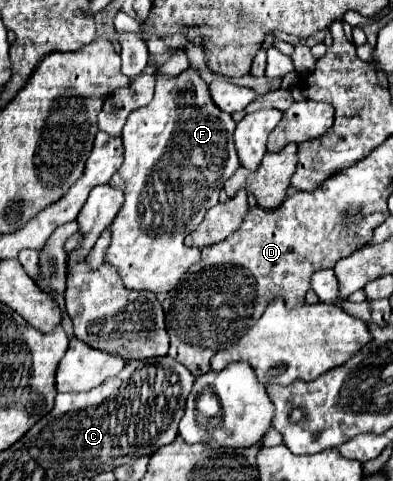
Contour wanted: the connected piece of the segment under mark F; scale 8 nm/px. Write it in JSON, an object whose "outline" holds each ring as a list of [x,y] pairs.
{"outline":[[[188,67],[174,77],[160,71],[156,73],[154,99],[148,105],[134,109],[126,121],[122,131],[124,161],[110,181],[112,187],[124,191],[126,201],[110,227],[112,243],[104,261],[118,269],[126,287],[168,293],[180,283],[186,271],[200,261],[200,249],[188,247],[184,237],[194,231],[202,223],[206,211],[218,203],[218,193],[224,181],[238,169],[240,161],[232,139],[234,127],[236,123],[232,117],[212,101],[208,83],[196,67]]]}

